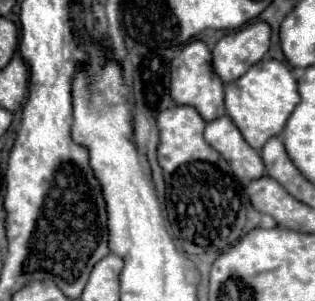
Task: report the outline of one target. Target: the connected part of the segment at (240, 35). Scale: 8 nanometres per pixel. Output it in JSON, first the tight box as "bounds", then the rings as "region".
{"bounds":[213,20,271,84],"region":[[[261,20],[223,36],[213,48],[213,68],[219,78],[225,84],[241,78],[249,66],[265,56],[269,50],[269,38],[271,26]]]}

